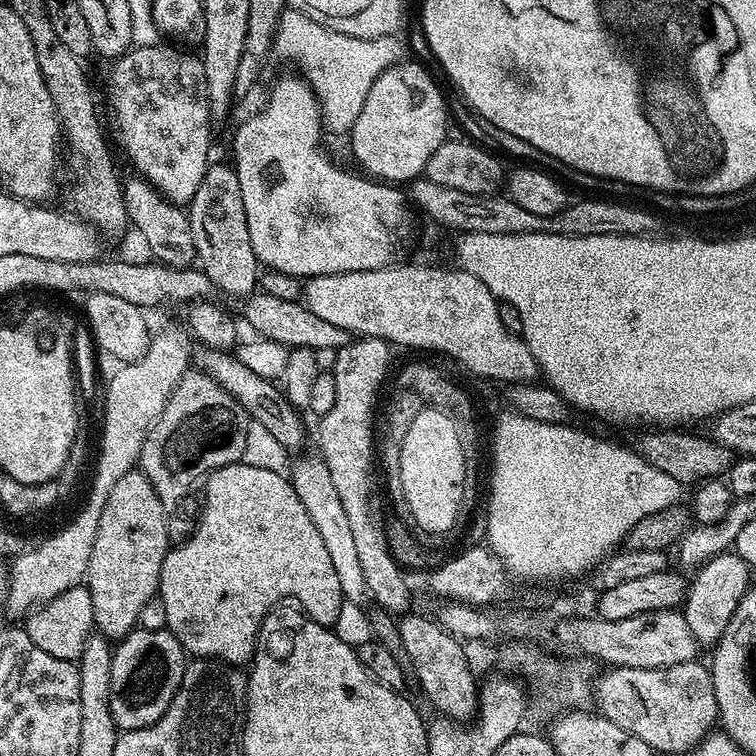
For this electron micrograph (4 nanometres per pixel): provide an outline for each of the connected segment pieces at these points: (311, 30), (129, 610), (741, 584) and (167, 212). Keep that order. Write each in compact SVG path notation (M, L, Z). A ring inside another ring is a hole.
M286 10L276 24L274 37L275 55L297 64L299 75L307 80L320 103L320 114L325 129L332 132L350 130L358 122L360 104L366 102L366 94L376 79L394 64L405 59L399 35L382 38L354 38L350 34L338 34L312 20L307 11Z
M133 470L122 474L102 506L94 550L90 550L86 586L94 602L94 628L111 642L119 642L138 625L138 614L150 598L158 595L162 562L166 558L168 520L162 502L146 474Z
M729 550L710 558L695 569L693 580L688 584L688 595L684 598L682 611L686 618L686 626L690 626L690 634L694 634L697 645L714 646L722 638L726 626L730 626L730 618L734 618L734 610L738 610L738 602L746 594L750 583L750 569L742 558L738 558L735 550Z
M132 174L123 181L126 214L133 229L140 231L146 247L152 251L151 259L168 268L191 268L196 260L194 234L190 230L187 211L181 205L173 204L156 191L143 176Z

